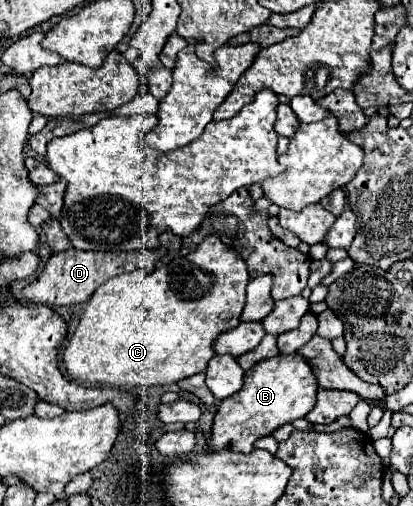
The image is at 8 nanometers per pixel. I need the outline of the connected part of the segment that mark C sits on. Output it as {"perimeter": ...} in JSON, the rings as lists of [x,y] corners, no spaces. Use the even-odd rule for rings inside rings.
{"perimeter":[[[209,235],[187,257],[177,257],[153,273],[141,275],[135,271],[117,275],[103,283],[87,301],[79,327],[63,351],[61,365],[81,383],[105,383],[113,387],[171,385],[179,379],[203,373],[215,355],[215,339],[241,323],[249,279],[243,257],[233,247],[227,247],[227,243],[215,239],[215,235]]]}

